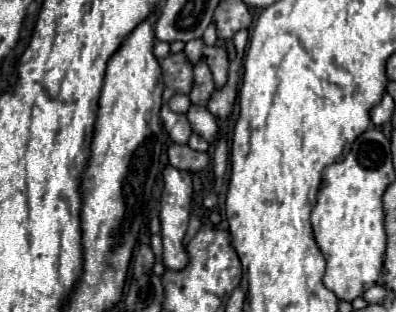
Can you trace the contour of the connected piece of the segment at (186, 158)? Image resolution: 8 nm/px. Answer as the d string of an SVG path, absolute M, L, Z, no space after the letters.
M171 144L169 146L169 162L177 170L203 170L209 164L209 154L195 152L187 144Z

